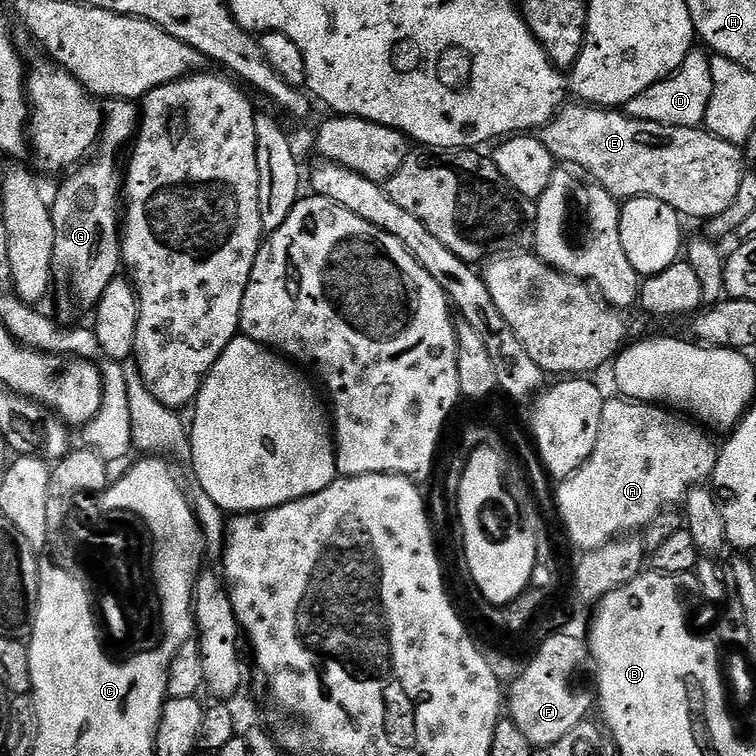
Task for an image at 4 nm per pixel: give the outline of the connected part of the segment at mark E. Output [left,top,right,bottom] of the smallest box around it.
[542,102,745,222]

